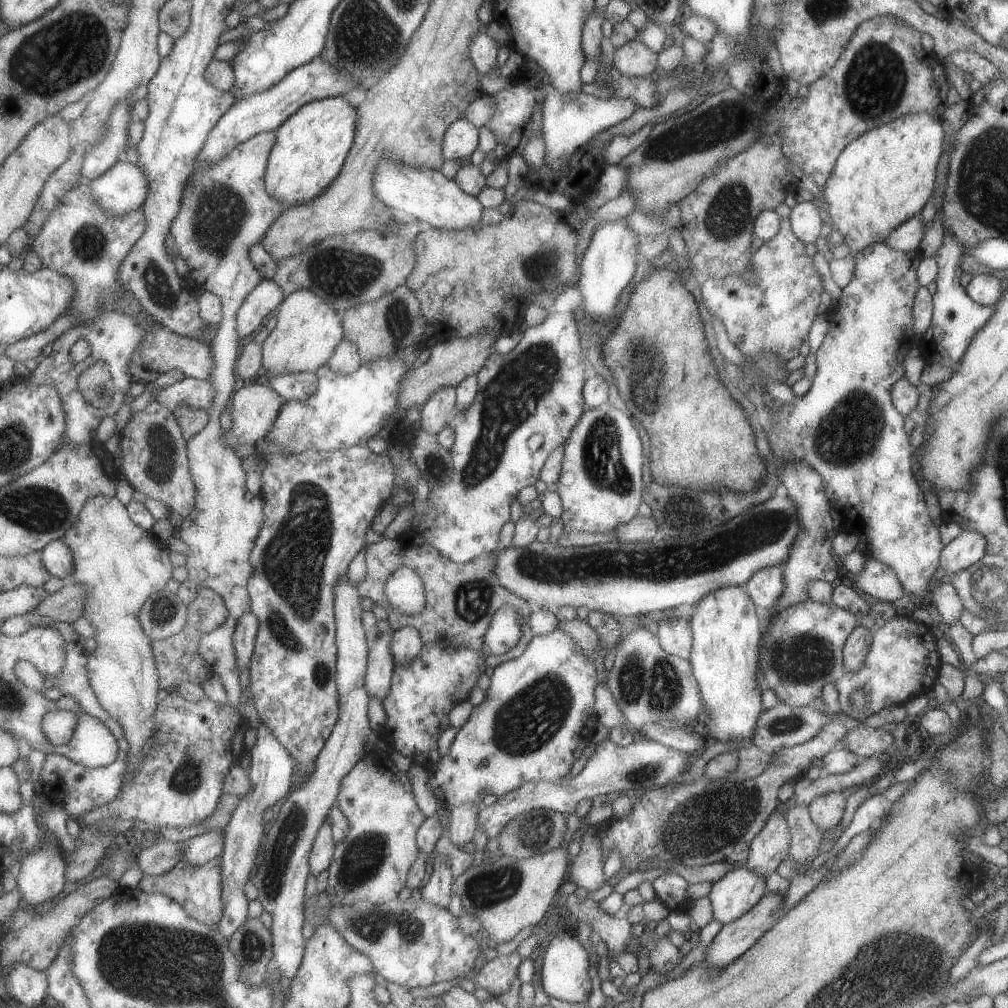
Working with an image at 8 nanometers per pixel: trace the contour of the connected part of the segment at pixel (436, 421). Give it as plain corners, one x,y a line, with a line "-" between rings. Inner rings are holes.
443,386
435,390
427,400
423,402
420,410
420,429
427,434
437,434
445,424
449,423
452,414
455,413
456,395
453,386

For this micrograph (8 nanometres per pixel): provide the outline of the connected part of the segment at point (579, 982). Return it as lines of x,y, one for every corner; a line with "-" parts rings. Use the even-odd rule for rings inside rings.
565,928
556,934
543,952
541,960
540,983
548,997
567,1003
586,1004
591,992
587,952
577,941
575,932

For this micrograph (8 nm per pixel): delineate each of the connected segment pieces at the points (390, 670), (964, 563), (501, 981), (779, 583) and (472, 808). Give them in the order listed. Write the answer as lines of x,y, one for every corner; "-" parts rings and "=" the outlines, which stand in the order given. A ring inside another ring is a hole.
389,627
380,634
373,648
370,650
368,659
367,689
372,698
385,701
391,691
393,676
395,676
395,658
391,652
395,630
=
963,530
951,542
942,546
938,567
946,576
965,570
986,556
986,541
975,530
=
516,952
507,956
497,955
492,961
483,962
473,982
496,998
508,990
517,977
521,960
=
780,567
761,568
747,580
744,585
745,590
747,590
747,596
755,607
770,611
775,606
777,598
781,596
781,592
784,590
=
459,804
449,808
450,823
448,836
454,846
462,850
470,850
471,838
477,828
477,812
480,806
477,804

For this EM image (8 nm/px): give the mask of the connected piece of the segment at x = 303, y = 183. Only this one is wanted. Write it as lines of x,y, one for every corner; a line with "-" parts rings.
341,97
305,104
277,129
277,142
269,156
266,184
269,194
291,206
321,196
345,167
357,137
358,109

